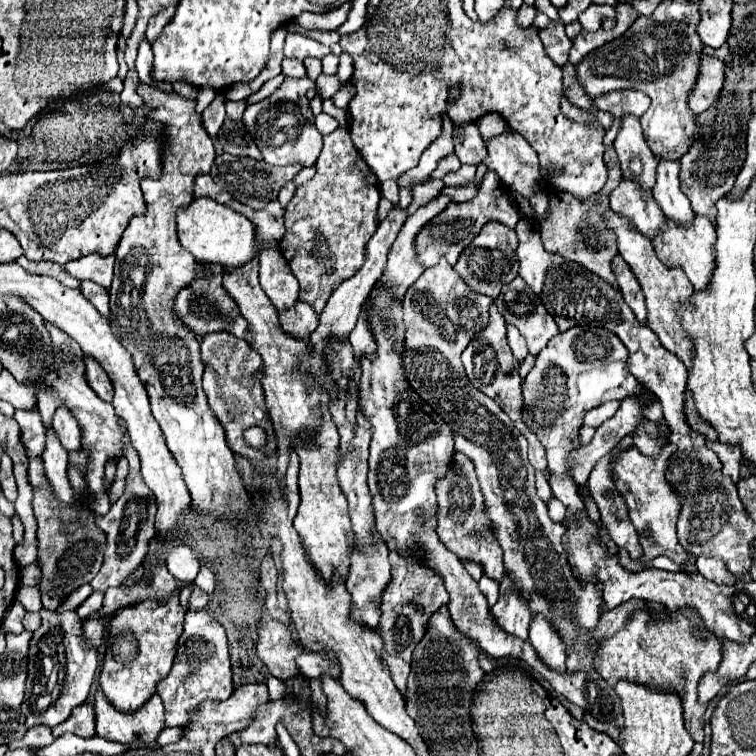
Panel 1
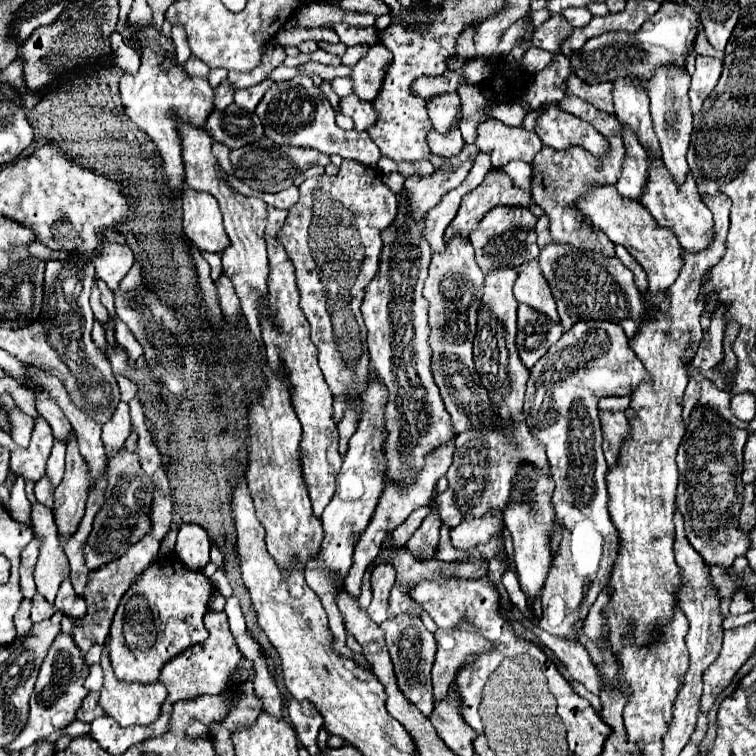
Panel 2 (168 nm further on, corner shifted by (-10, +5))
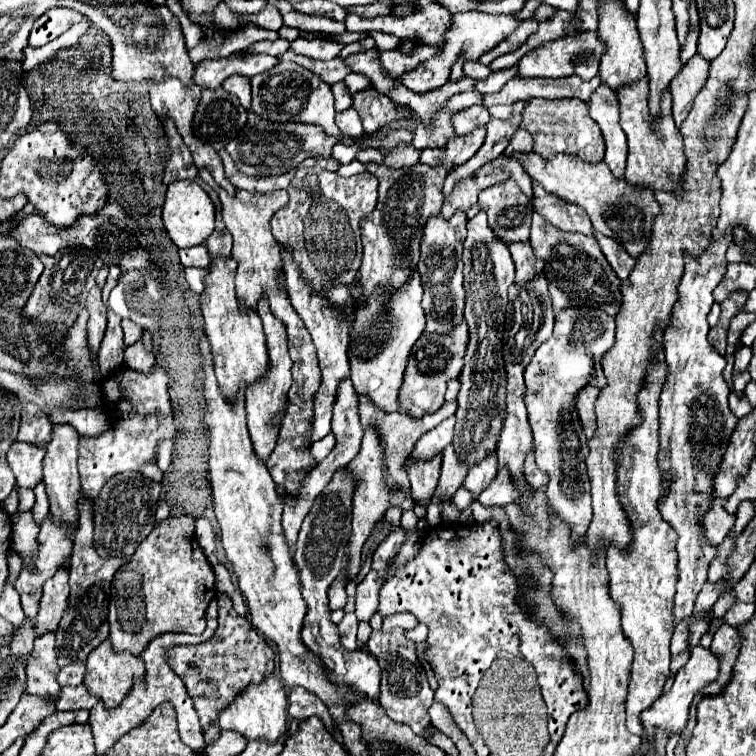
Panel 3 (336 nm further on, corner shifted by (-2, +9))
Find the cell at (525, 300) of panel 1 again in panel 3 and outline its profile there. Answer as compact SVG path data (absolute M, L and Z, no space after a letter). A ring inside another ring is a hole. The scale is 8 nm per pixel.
M515 242L509 246L509 250L511 250L511 256L515 260L515 268L517 268L515 284L525 284L527 280L535 280L535 276L541 274L543 262L533 256L533 250L529 244Z

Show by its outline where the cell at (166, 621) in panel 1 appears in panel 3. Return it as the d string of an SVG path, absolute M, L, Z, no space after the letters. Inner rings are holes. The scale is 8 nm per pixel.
M189 516L169 518L153 528L139 544L133 558L121 566L113 578L109 604L109 640L115 652L141 656L143 648L165 632L201 634L205 630L205 610L217 596L213 568L193 538L195 520Z

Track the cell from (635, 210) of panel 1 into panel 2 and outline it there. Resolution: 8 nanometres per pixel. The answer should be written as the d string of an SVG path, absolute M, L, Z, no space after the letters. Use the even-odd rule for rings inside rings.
M623 126L621 134L623 134L623 144L625 144L625 160L623 160L621 178L617 182L617 190L621 196L639 200L643 192L643 184L647 182L647 170L649 170L647 154L643 146L639 144L637 136L631 132L631 128Z

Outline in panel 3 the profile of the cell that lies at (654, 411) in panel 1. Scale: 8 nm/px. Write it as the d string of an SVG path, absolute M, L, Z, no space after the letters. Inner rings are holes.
M567 308L557 314L553 336L541 344L531 358L525 370L525 406L529 412L529 424L533 430L535 440L535 460L537 466L549 476L549 484L545 490L545 498L549 508L555 512L557 518L571 526L571 544L579 544L593 518L591 508L591 494L589 494L589 476L587 476L587 452L589 444L583 436L583 426L579 424L579 412L575 412L575 392L585 388L595 378L595 358L603 358L615 344L615 318L599 308Z

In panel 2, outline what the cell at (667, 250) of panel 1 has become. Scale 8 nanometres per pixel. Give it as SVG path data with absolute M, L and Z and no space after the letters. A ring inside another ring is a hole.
M647 152L647 158L651 162L651 170L647 172L649 174L647 184L645 184L645 190L643 190L641 198L639 198L639 202L651 212L651 216L659 222L659 226L667 226L667 228L671 228L675 232L679 244L685 250L689 250L689 252L705 250L709 246L711 238L713 238L713 216L711 216L711 210L699 198L693 174L689 172L685 184L677 186L661 158L653 156L651 152Z

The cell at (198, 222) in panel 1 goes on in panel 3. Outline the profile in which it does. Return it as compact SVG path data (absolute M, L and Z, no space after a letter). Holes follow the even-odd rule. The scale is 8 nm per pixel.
M179 180L169 186L167 198L163 204L163 224L167 228L169 238L173 240L173 244L177 248L191 248L197 244L205 244L205 240L215 230L213 222L215 222L213 202L199 184L195 184L191 180Z

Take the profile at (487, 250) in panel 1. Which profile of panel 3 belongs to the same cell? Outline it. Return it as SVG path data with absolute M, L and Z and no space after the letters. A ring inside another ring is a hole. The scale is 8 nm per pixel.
M513 180L491 186L479 194L479 208L487 212L491 230L503 244L527 242L531 224L531 202Z

